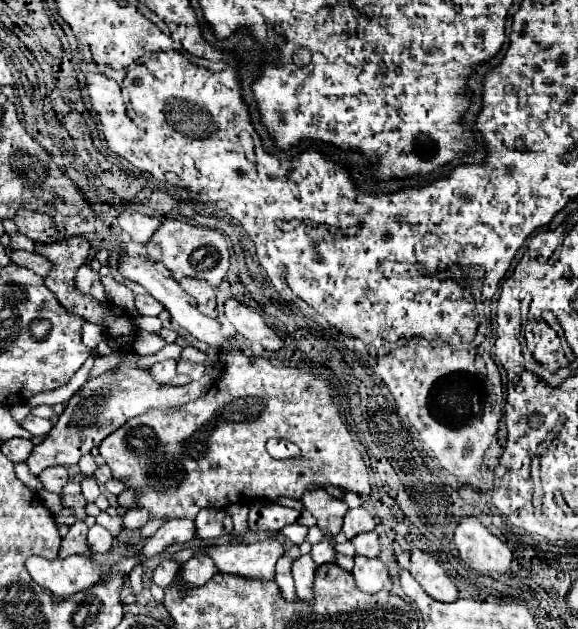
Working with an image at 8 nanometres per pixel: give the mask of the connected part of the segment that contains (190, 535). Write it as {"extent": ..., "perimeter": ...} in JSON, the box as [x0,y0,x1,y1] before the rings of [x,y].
{"extent":[143,518,197,556],"perimeter":[[[175,518],[175,520],[167,520],[143,546],[143,554],[155,556],[157,552],[161,552],[165,546],[173,544],[173,542],[189,542],[197,538],[197,528],[195,522],[191,518]]]}

